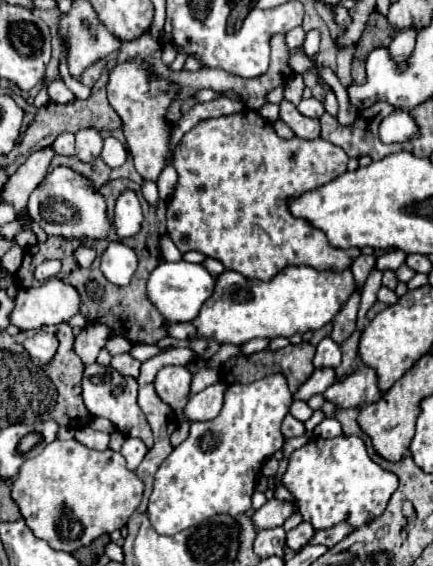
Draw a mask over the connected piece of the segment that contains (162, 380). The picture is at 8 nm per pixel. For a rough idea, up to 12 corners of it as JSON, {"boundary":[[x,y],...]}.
{"boundary":[[165,366],[155,378],[159,398],[185,422],[191,372]]}

